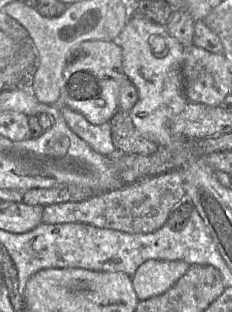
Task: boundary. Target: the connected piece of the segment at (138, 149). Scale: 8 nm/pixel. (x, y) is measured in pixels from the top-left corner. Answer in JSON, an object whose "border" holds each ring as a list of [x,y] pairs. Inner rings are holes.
{"border":[[[118,110],[109,123],[112,141],[118,153],[147,156],[159,149],[155,142],[147,139],[136,130],[126,111]]]}

